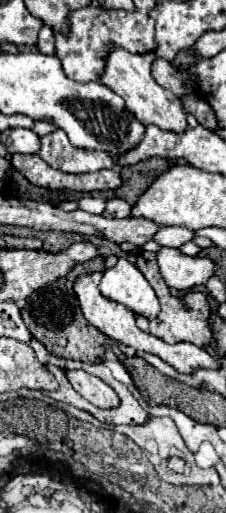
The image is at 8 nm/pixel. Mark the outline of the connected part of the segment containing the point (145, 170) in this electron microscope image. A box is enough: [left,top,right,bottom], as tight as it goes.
[94,157,166,205]

